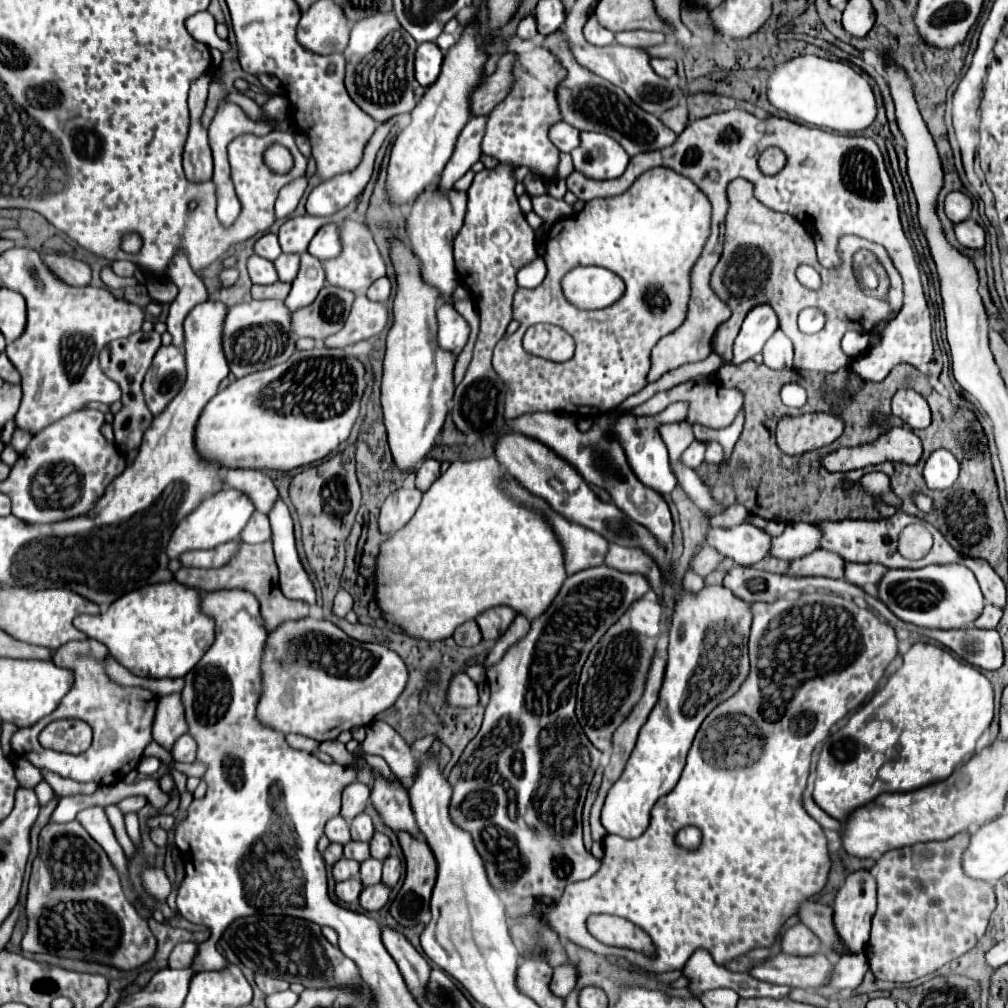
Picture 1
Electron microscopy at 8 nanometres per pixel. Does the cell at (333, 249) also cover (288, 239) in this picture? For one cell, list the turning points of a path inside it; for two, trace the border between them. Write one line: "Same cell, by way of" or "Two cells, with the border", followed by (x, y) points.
Two cells, with the border (308, 252), (311, 239), (313, 239), (323, 225), (332, 220)

